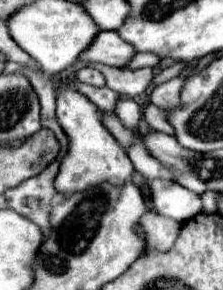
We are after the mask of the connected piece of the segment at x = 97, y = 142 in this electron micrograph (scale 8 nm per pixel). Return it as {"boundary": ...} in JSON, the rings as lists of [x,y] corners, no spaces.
{"boundary":[[[70,84],[68,86],[56,86],[56,94],[58,94],[56,116],[58,116],[58,122],[64,128],[66,136],[70,138],[70,150],[64,156],[64,160],[60,164],[60,172],[56,176],[58,192],[68,194],[68,192],[86,190],[98,182],[120,184],[120,182],[130,180],[134,166],[132,166],[126,150],[118,146],[116,138],[110,136],[110,132],[102,124],[98,108]]]}

